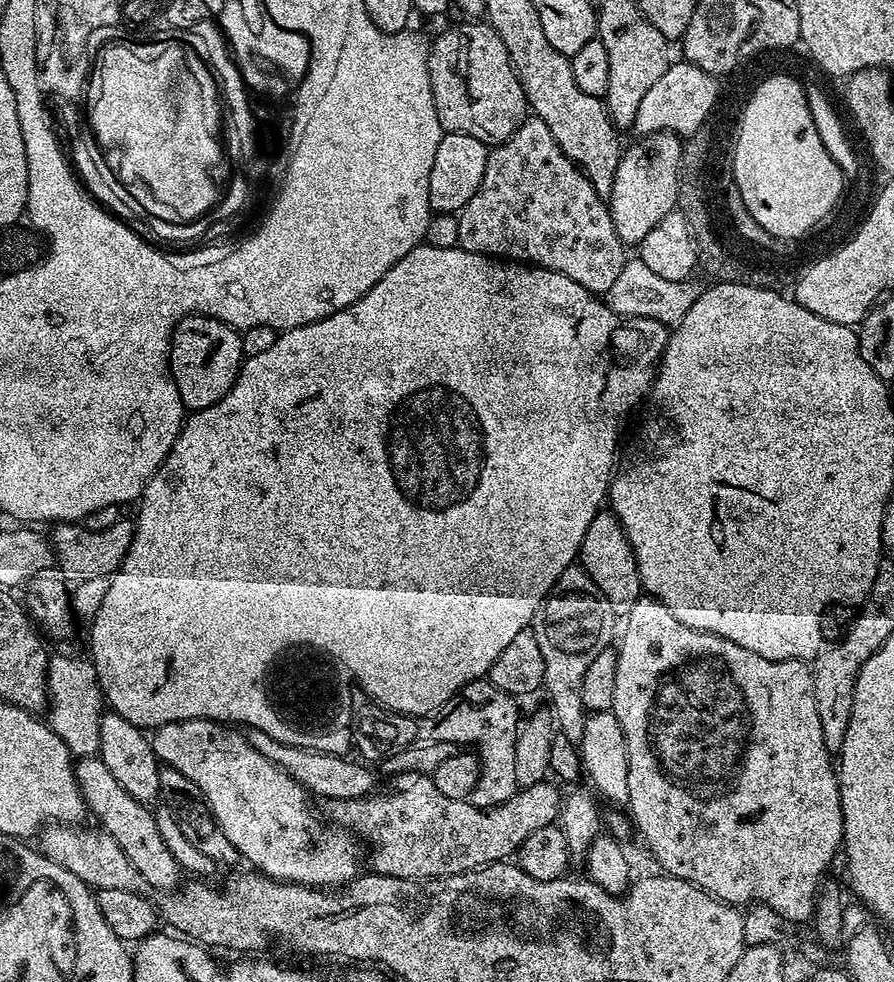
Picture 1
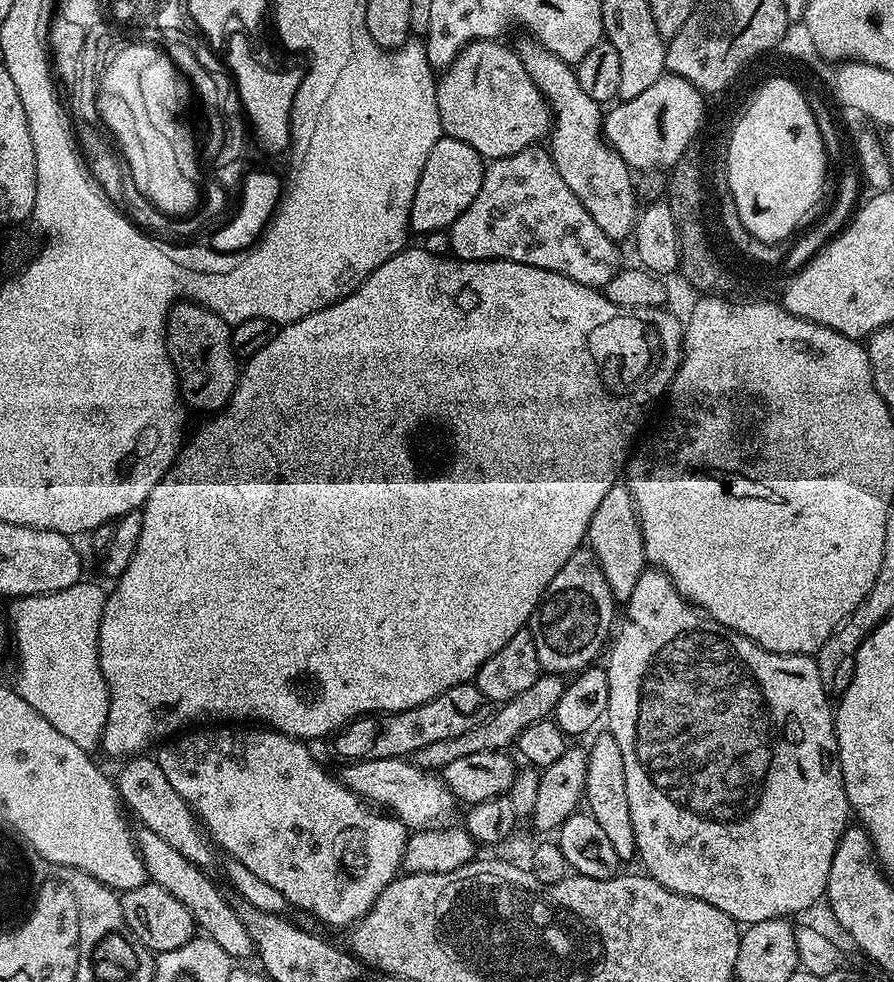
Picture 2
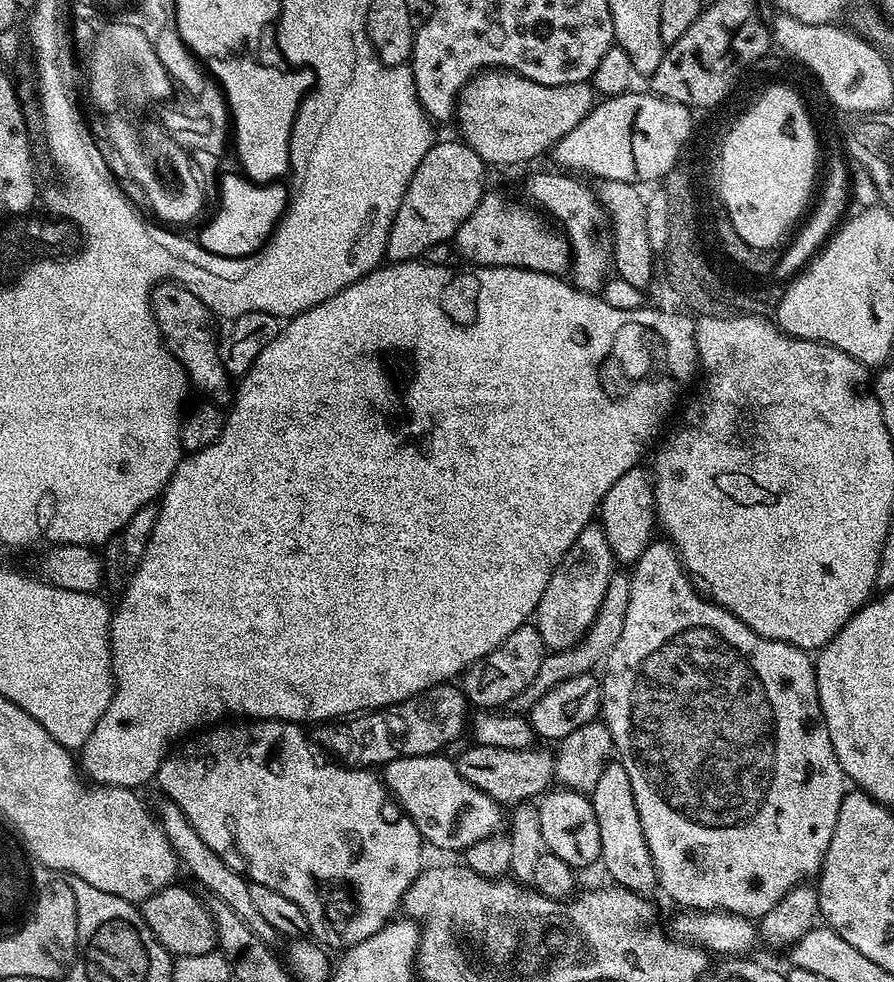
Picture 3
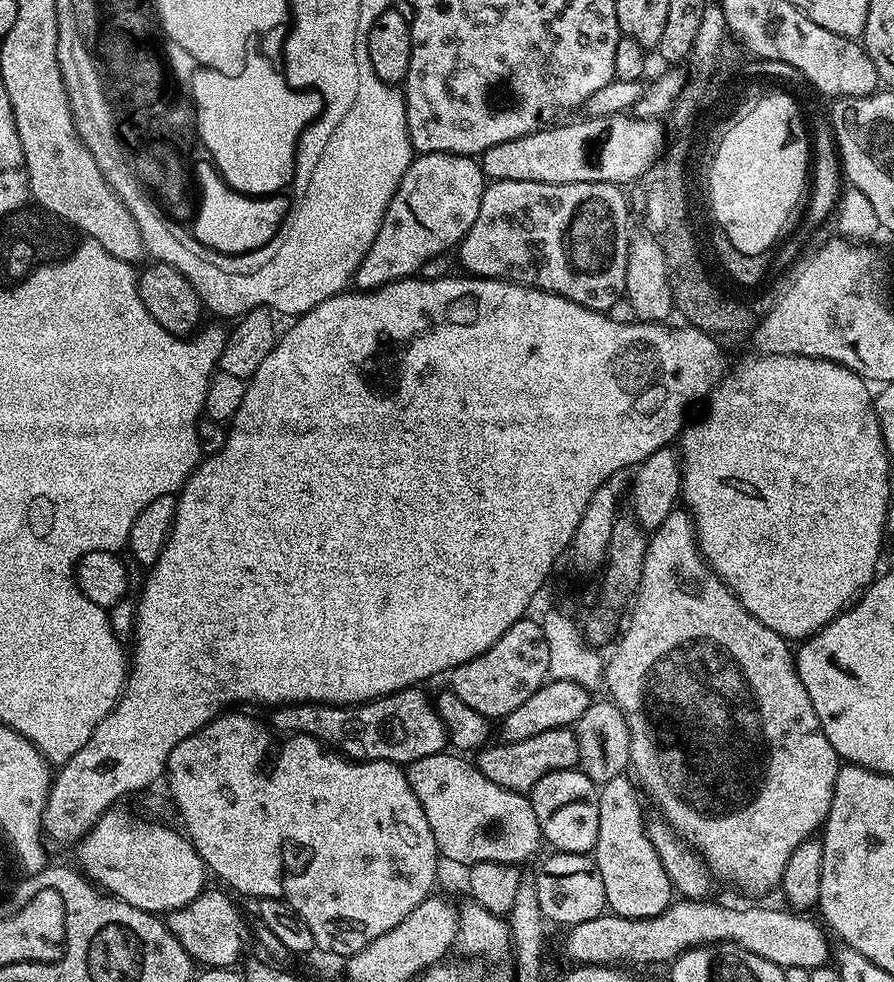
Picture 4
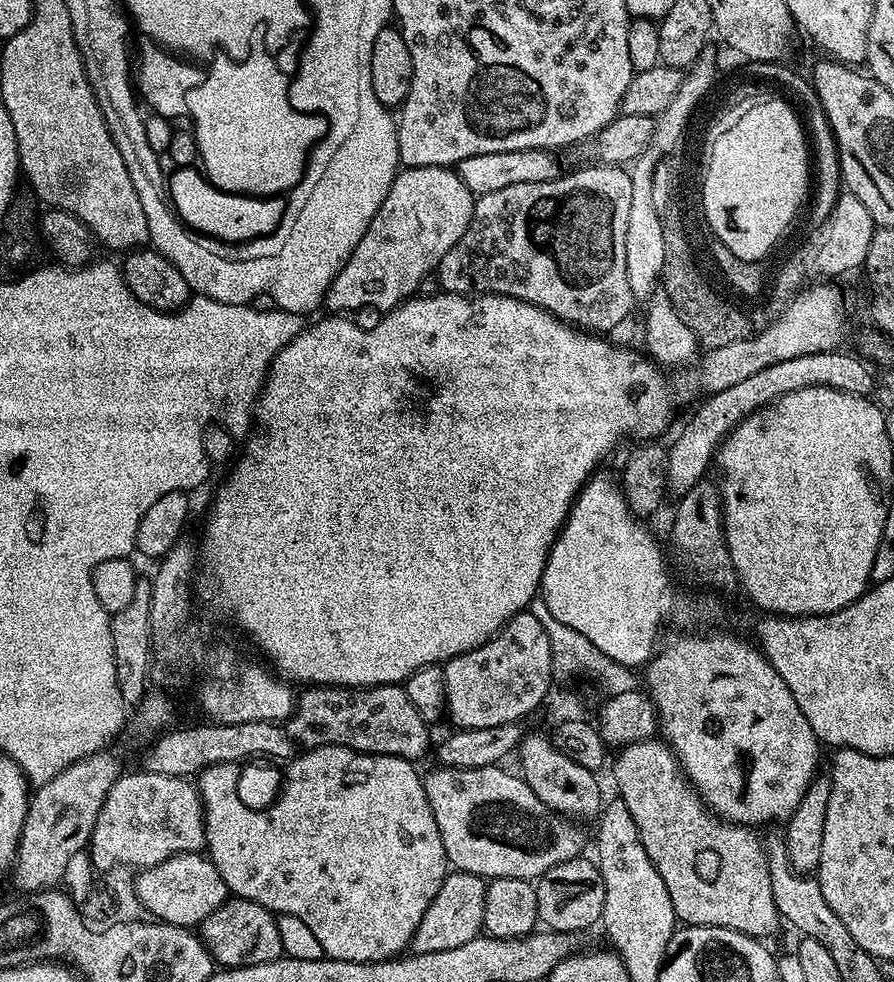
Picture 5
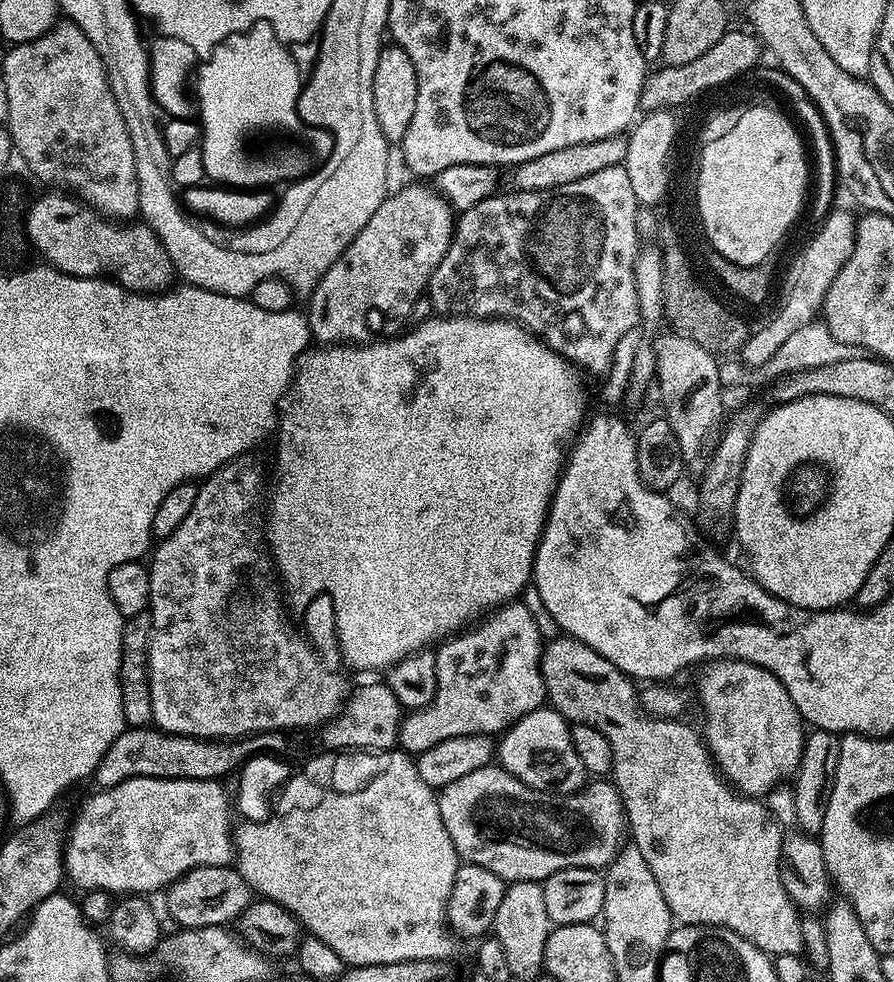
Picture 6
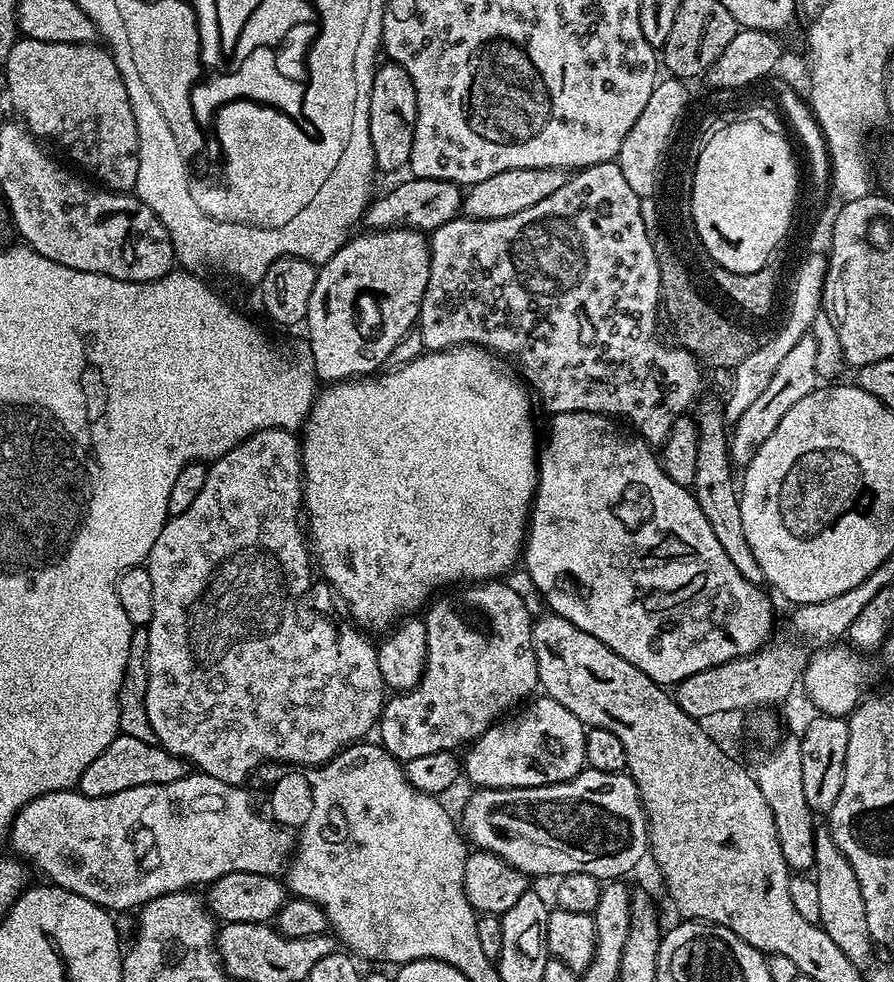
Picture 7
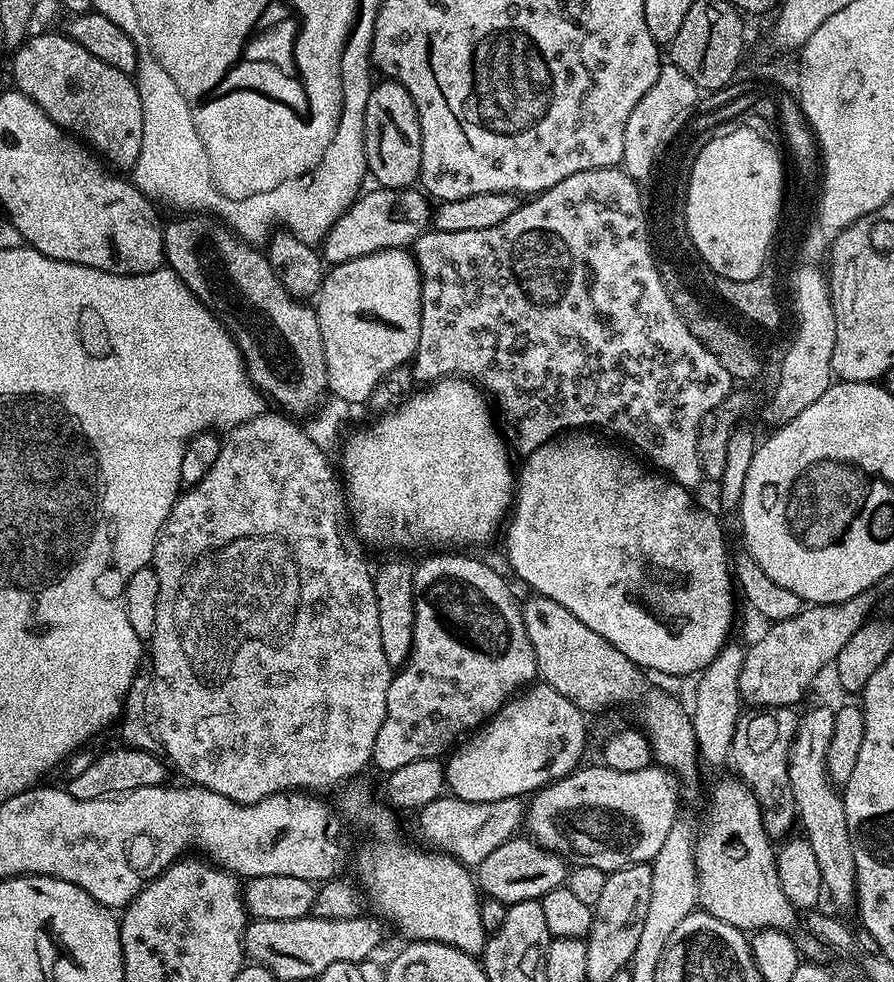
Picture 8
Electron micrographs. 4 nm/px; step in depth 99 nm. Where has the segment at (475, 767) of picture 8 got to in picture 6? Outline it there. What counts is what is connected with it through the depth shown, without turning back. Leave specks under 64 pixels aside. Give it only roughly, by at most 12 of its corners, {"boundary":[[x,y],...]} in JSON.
{"boundary":[[538,707],[498,740],[498,760],[539,792],[586,783],[569,721]]}

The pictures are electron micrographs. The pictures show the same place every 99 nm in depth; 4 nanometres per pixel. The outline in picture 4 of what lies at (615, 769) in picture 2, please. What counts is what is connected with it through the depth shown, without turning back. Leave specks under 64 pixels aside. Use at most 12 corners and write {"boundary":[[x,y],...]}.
{"boundary":[[627,775],[599,785],[594,859],[611,915],[662,914],[674,889]]}

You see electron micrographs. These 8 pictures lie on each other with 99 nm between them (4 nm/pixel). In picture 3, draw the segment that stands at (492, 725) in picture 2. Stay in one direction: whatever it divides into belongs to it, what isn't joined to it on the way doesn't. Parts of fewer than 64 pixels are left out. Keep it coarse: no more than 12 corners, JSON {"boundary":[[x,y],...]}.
{"boundary":[[613,571],[583,639],[549,651],[530,686],[512,700],[531,713],[538,698],[589,675],[622,638],[630,576]]}

